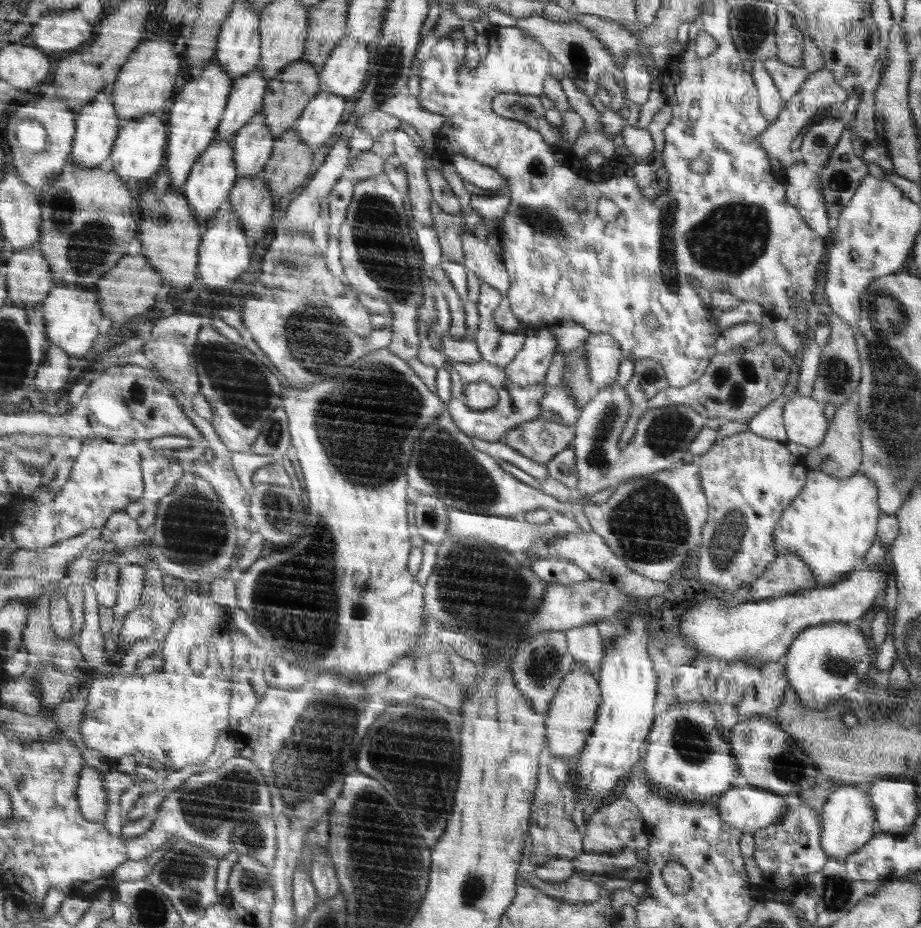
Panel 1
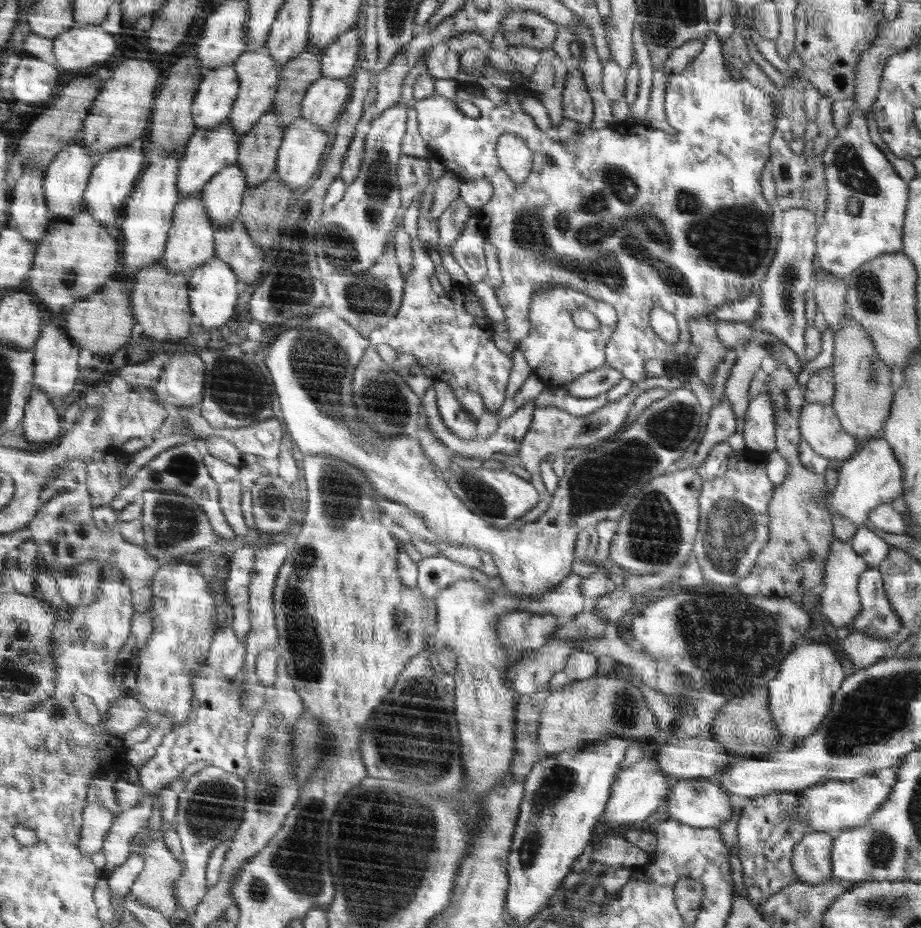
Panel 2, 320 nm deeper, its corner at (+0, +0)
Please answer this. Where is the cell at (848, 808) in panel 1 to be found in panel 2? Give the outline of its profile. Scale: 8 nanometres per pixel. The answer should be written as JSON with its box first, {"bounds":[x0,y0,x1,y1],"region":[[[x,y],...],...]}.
{"bounds":[792,832,836,884],"region":[[[812,832],[796,844],[792,869],[800,881],[819,884],[830,879],[836,838],[836,834]]]}

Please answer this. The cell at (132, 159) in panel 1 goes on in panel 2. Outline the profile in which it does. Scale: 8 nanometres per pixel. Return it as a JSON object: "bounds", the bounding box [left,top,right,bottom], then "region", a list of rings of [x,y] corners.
{"bounds":[85,138,151,224],"region":[[[141,138],[135,143],[116,148],[99,157],[85,196],[86,208],[94,213],[98,220],[106,220],[106,224],[112,224],[114,220],[122,218],[122,204],[126,204],[126,200],[133,195],[140,181],[138,178],[146,171],[149,163],[151,162],[144,152],[144,140]]]}

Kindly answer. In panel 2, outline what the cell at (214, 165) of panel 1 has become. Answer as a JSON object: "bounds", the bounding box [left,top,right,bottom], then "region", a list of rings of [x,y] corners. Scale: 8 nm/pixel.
{"bounds":[163,192,215,272],"region":[[[202,192],[192,194],[180,200],[175,206],[174,220],[167,238],[166,250],[163,252],[163,264],[168,272],[194,271],[213,258],[215,254],[215,229],[210,213],[202,199]]]}

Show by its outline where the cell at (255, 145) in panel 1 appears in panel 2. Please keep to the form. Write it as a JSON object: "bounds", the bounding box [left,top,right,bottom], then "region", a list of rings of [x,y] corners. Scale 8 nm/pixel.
{"bounds":[201,163,247,231],"region":[[[239,163],[214,175],[201,190],[215,231],[216,228],[229,228],[237,220],[247,191],[246,172],[239,167]]]}

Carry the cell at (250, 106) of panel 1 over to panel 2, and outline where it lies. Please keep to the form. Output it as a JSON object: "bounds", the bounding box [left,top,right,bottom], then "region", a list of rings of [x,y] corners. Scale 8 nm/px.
{"bounds":[178,121,242,201],"region":[[[225,121],[219,127],[208,130],[198,128],[188,139],[183,162],[180,163],[178,176],[179,201],[192,194],[199,194],[214,175],[238,163],[239,144],[242,142],[238,132],[230,121]]]}

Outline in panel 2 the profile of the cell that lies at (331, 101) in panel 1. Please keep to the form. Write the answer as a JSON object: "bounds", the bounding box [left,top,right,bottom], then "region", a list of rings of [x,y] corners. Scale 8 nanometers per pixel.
{"bounds":[276,116,328,190],"region":[[[300,116],[283,132],[276,176],[291,190],[305,186],[318,170],[328,144],[328,136],[320,127]]]}

